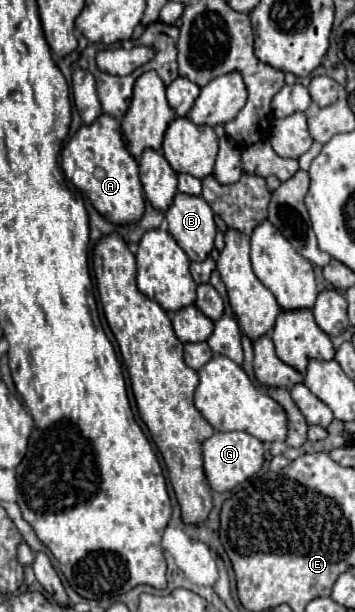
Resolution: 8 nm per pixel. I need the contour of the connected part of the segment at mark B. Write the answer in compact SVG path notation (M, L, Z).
M176 194L174 204L166 210L168 232L192 262L202 262L214 250L216 224L212 208L202 196Z

